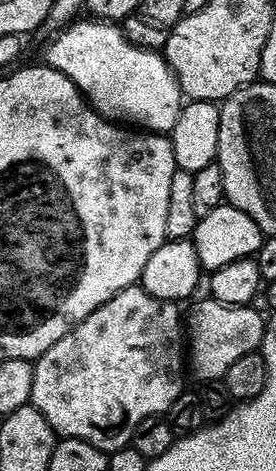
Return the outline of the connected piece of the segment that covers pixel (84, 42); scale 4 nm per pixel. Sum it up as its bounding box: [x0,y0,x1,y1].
[45,18,184,132]

